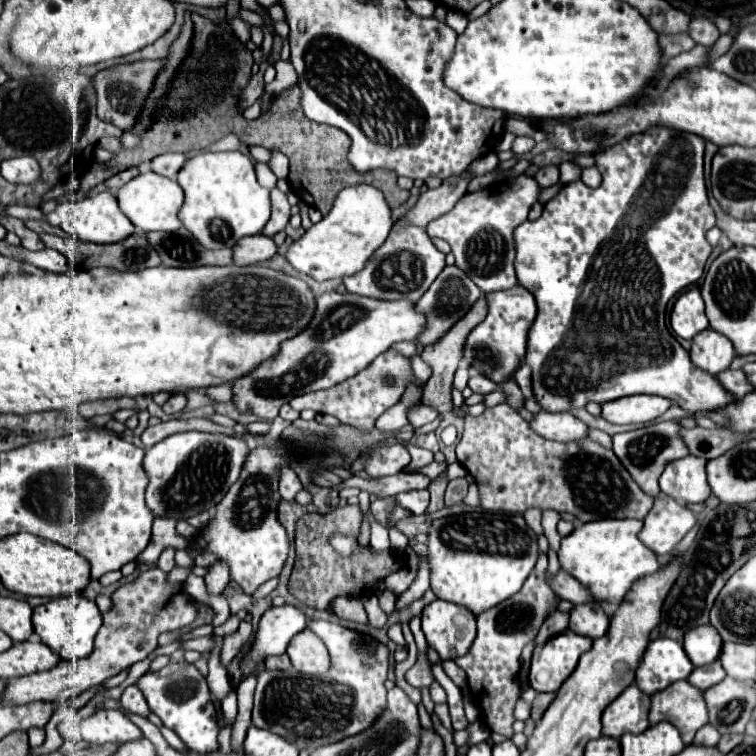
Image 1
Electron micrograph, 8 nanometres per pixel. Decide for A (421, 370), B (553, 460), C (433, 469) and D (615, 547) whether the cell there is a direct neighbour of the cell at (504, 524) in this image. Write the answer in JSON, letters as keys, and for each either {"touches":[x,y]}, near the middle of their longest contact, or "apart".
{"A":"apart","B":{"touches":[500,511]},"C":"apart","D":"apart"}

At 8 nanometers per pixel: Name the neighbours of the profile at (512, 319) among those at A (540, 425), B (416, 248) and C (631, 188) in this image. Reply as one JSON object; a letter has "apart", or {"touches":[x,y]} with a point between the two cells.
{"A":"apart","B":"apart","C":{"touches":[534,318]}}

